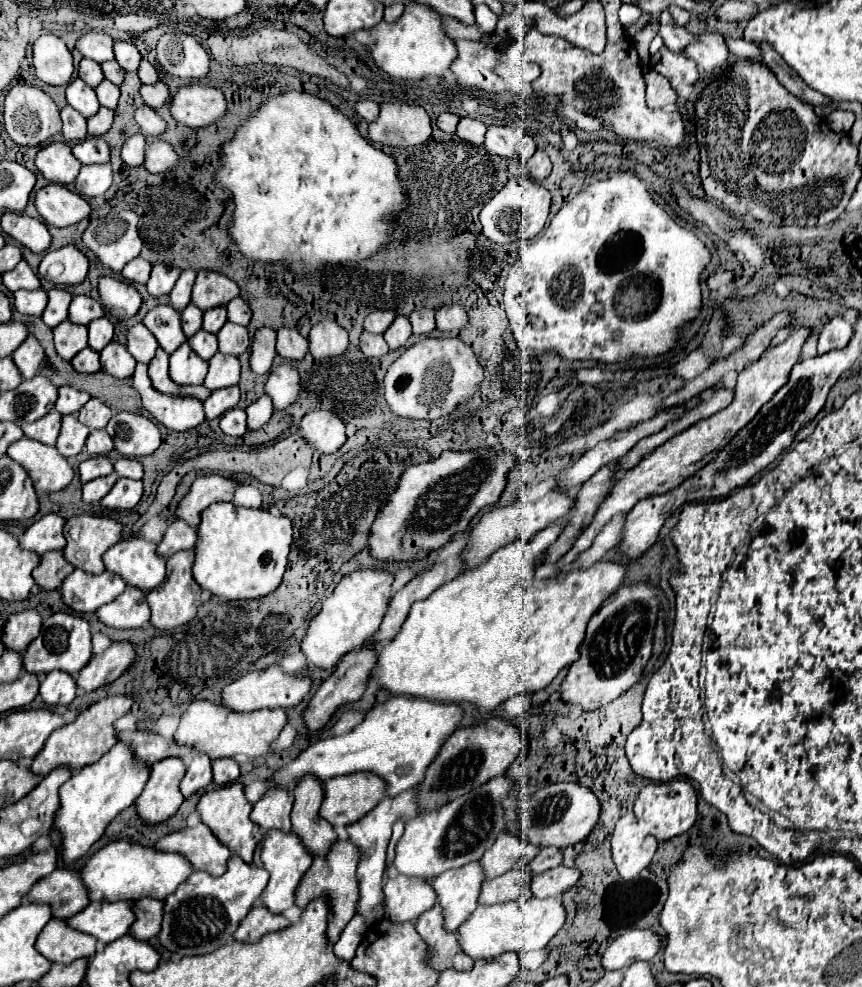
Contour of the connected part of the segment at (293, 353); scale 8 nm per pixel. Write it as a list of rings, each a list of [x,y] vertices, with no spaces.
[[[280,328],[276,332],[276,354],[286,362],[298,362],[308,352],[308,340],[296,328]]]

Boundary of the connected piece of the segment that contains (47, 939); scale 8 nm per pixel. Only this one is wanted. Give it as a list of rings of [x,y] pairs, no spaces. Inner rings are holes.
[[[50,920],[36,940],[36,950],[54,964],[72,964],[78,958],[92,958],[96,942],[92,936],[72,932],[66,922],[60,924],[60,920]]]

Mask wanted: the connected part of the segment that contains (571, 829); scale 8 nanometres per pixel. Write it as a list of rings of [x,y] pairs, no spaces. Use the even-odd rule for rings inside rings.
[[[562,782],[562,784],[548,784],[540,790],[536,790],[528,800],[518,798],[516,806],[516,832],[524,836],[526,842],[546,848],[566,848],[578,842],[584,842],[586,836],[592,832],[600,816],[600,804],[596,796],[574,782]]]

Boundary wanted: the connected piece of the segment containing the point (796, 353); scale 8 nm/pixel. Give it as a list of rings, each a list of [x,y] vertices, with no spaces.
[[[798,328],[794,330],[786,342],[768,348],[754,364],[750,364],[748,368],[744,368],[738,374],[738,384],[734,388],[734,402],[730,406],[726,406],[724,410],[716,412],[710,418],[700,420],[698,424],[694,424],[692,428],[680,432],[678,436],[674,436],[672,440],[668,440],[668,444],[664,444],[664,448],[656,448],[656,452],[652,452],[652,456],[646,456],[636,468],[632,468],[632,472],[626,472],[618,478],[618,482],[614,484],[614,488],[610,490],[610,494],[606,496],[606,500],[600,504],[592,524],[576,538],[576,544],[572,544],[572,548],[562,556],[562,560],[558,562],[558,570],[562,570],[564,566],[570,566],[580,552],[584,552],[586,548],[590,548],[592,540],[598,536],[598,532],[616,516],[616,514],[628,514],[638,500],[648,498],[648,496],[656,496],[656,494],[664,494],[670,488],[676,488],[678,484],[682,484],[684,478],[696,474],[700,468],[704,468],[722,448],[724,444],[728,444],[738,430],[742,430],[756,414],[758,410],[772,400],[772,396],[788,382],[790,378],[790,370],[794,364],[800,362],[800,350],[804,346],[804,342],[810,336],[810,328]]]

